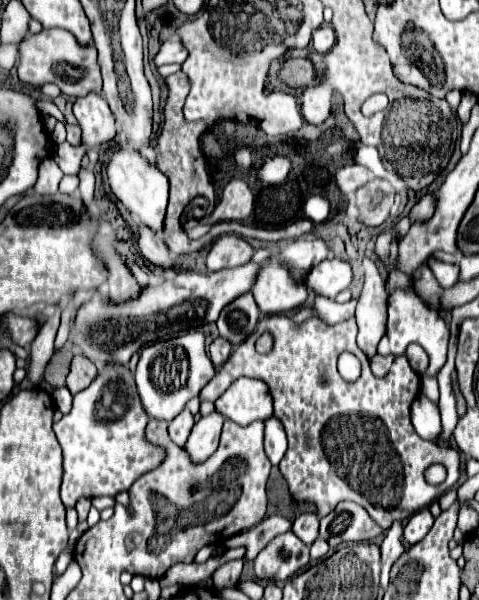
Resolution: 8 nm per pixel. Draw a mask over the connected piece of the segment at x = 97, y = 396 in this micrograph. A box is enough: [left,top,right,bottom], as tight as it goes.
[54,366,164,506]

